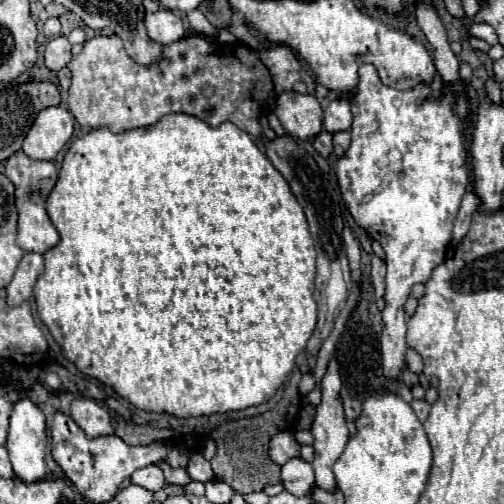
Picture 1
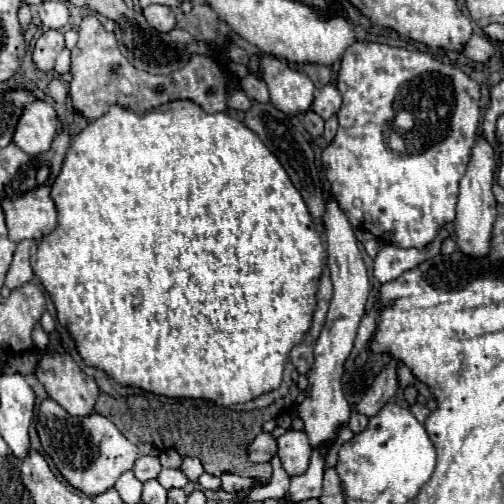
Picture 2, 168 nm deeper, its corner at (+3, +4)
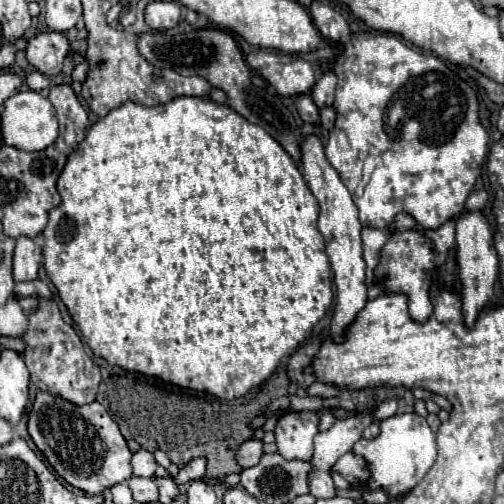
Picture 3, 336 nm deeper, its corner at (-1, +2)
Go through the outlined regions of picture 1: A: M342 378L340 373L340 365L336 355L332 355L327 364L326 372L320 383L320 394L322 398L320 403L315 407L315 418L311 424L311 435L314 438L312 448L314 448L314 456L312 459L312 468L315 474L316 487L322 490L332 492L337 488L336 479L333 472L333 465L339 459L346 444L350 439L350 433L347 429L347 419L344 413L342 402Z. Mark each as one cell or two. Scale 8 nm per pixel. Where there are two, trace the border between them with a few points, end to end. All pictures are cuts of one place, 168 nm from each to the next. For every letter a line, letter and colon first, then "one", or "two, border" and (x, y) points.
A: one

